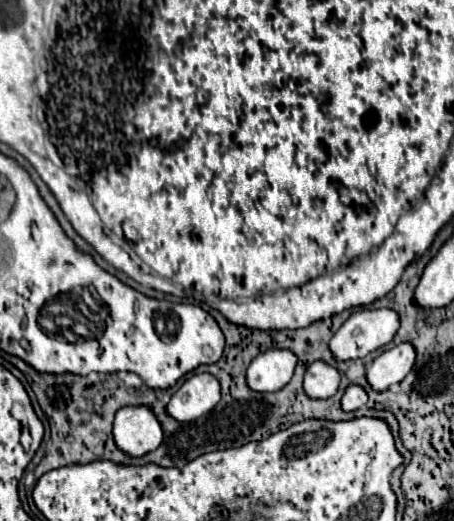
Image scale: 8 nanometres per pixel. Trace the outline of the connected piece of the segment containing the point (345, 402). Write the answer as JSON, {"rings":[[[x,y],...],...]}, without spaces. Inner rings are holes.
{"rings":[[[349,385],[345,389],[345,395],[341,399],[341,407],[343,411],[355,411],[359,407],[363,407],[367,403],[367,393],[361,385]]]}

